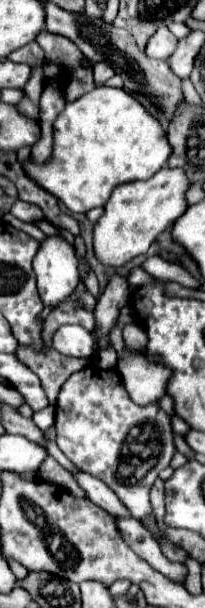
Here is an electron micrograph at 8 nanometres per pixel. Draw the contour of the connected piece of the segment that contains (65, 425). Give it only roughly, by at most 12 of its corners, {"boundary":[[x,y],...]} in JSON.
{"boundary":[[116,370],[76,372],[56,444],[132,518],[176,446],[170,416],[134,404]]}

